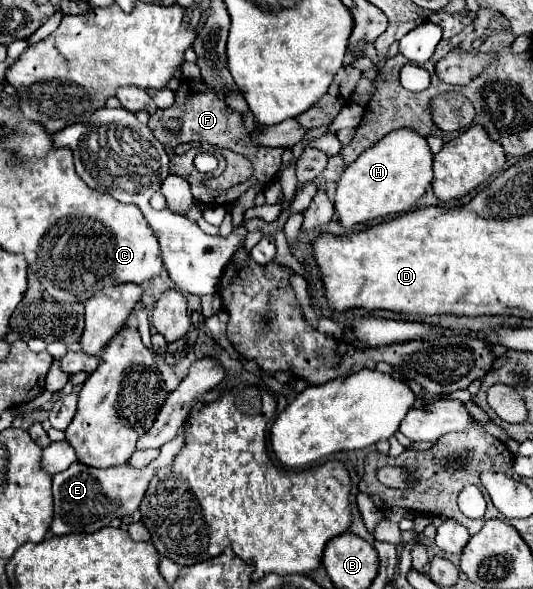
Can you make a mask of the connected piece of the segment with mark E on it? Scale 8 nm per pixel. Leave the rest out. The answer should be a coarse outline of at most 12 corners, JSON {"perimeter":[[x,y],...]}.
{"perimeter":[[183,429],[143,469],[73,463],[53,475],[51,535],[135,513]]}

